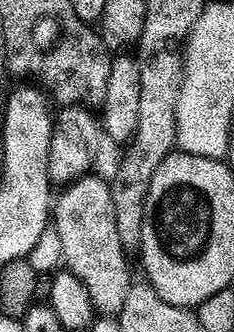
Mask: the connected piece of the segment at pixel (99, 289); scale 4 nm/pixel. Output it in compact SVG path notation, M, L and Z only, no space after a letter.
M92 177L77 178L59 191L60 199L57 197L54 202L54 225L62 238L63 265L74 276L78 276L97 315L116 316L119 315L122 304L126 304L126 292L130 292L134 278L128 271L129 255L122 240L118 240L118 224L114 224L114 200L109 183L105 179L103 182L100 178Z

